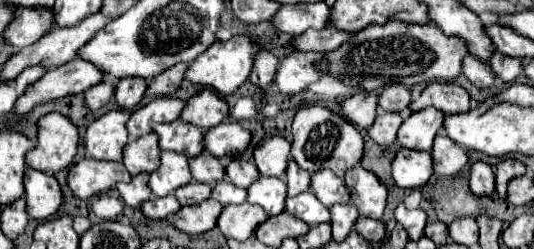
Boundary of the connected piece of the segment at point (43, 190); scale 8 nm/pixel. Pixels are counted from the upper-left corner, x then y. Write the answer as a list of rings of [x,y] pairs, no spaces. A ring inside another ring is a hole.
[[[26,167],[24,189],[26,189],[26,211],[32,219],[44,221],[50,215],[54,215],[62,205],[62,191],[52,175]]]

